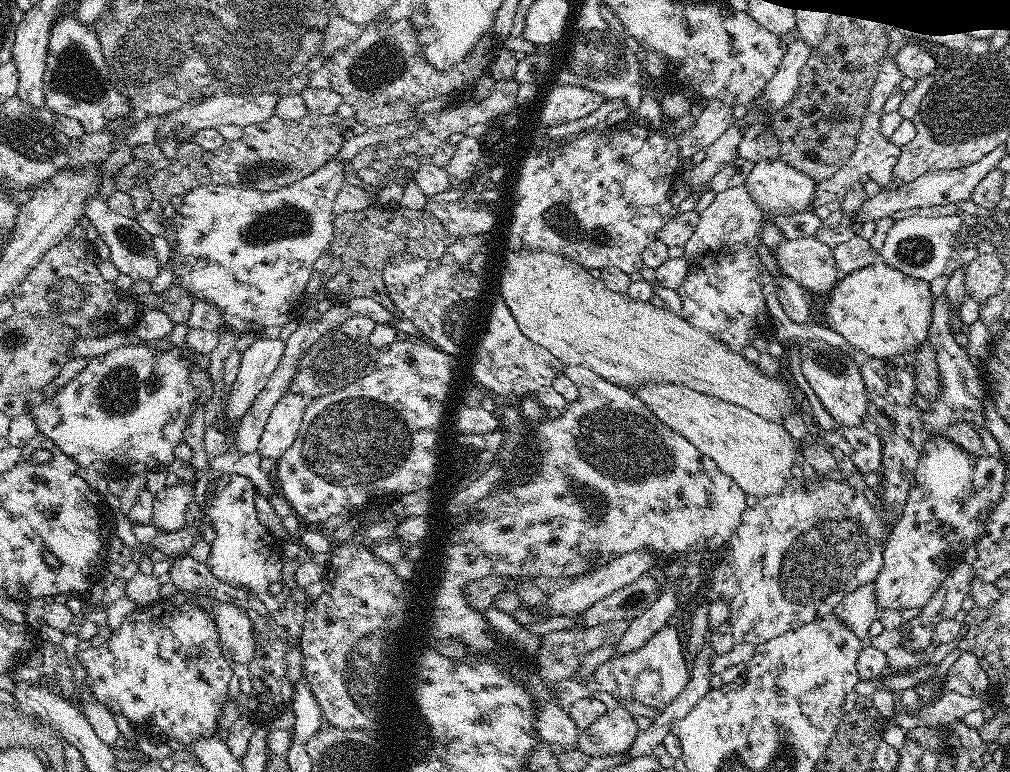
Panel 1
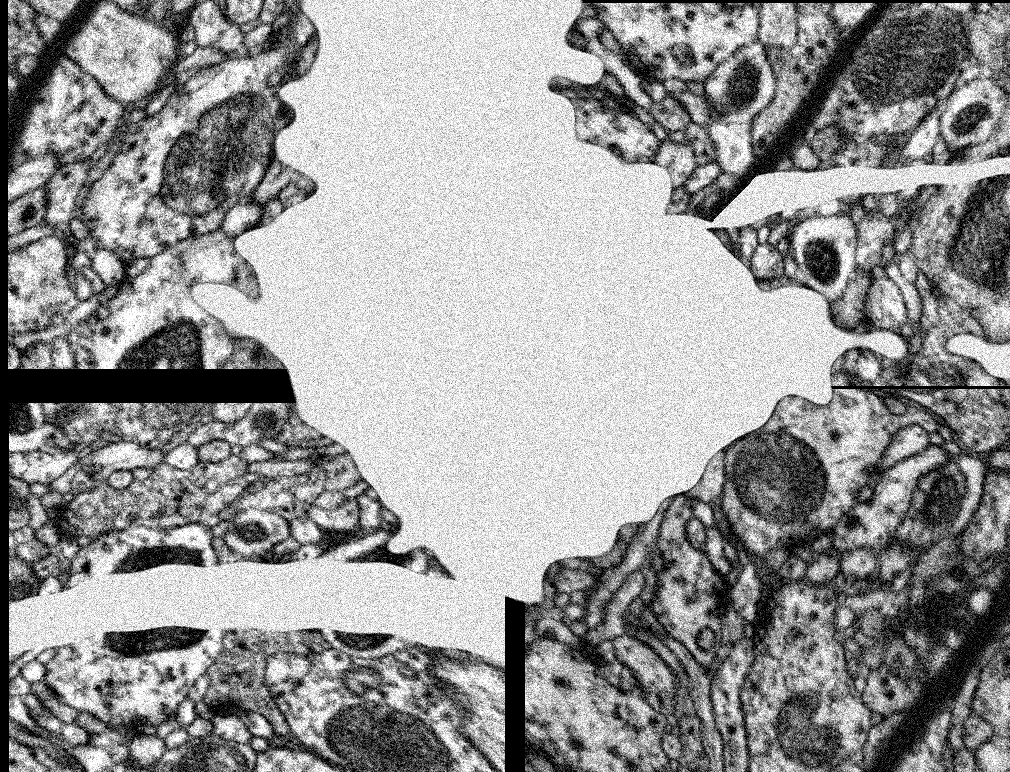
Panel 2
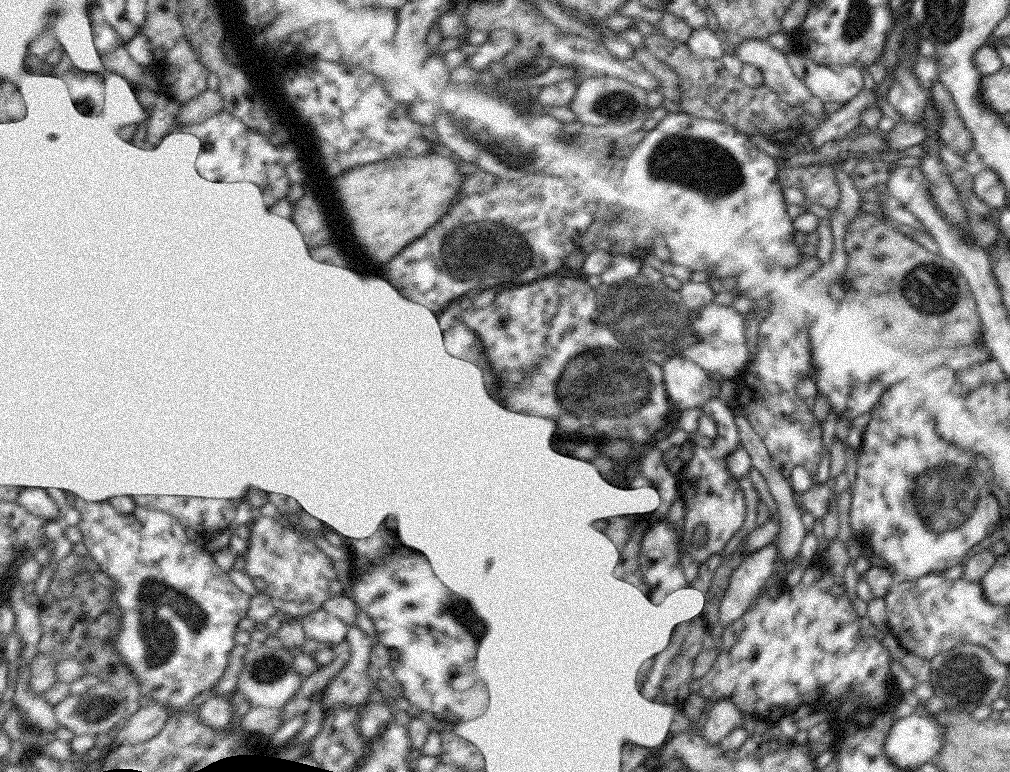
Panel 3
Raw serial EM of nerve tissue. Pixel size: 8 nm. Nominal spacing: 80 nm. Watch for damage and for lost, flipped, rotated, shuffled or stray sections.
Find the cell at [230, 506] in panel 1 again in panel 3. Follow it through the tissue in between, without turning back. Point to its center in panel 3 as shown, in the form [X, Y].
[708, 488]

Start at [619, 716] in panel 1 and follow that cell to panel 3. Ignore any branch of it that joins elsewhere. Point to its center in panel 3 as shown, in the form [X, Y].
[324, 627]

